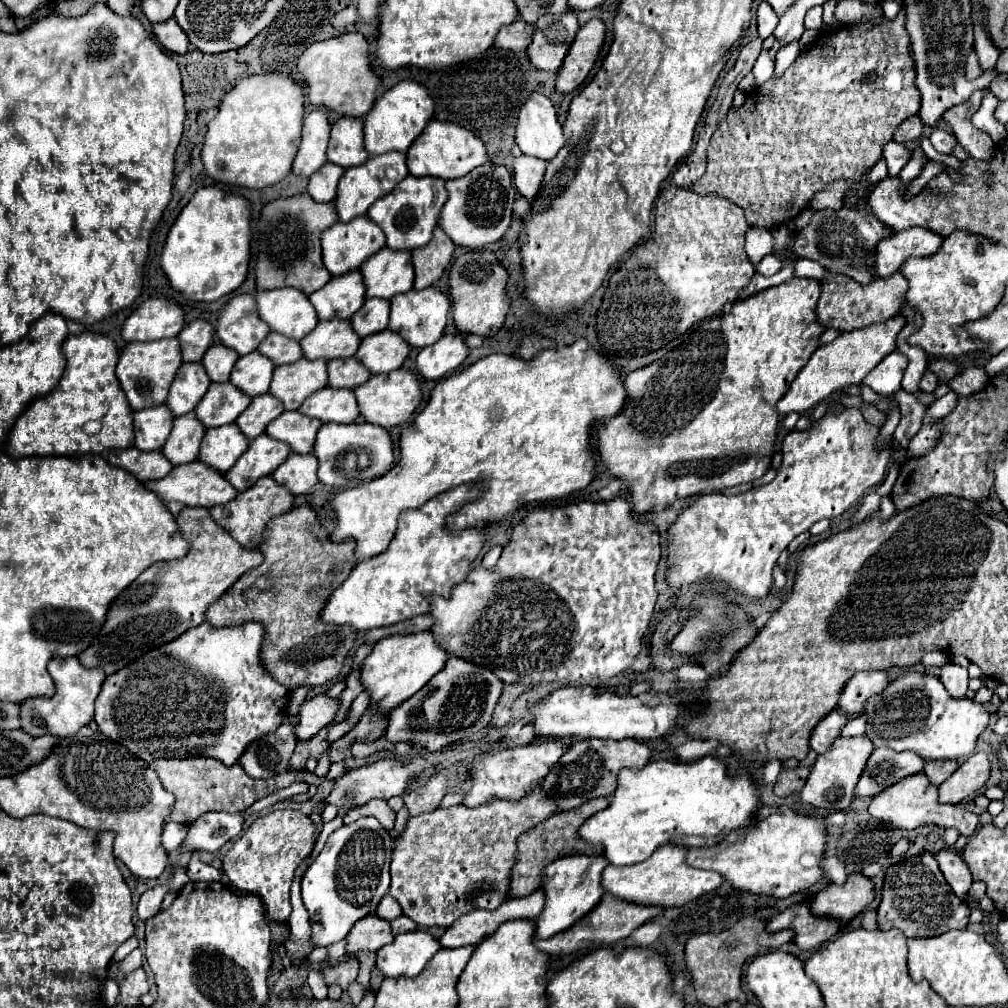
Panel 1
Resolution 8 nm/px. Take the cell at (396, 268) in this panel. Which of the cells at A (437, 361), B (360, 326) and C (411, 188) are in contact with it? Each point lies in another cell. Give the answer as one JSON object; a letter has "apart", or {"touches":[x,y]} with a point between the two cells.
{"A":"apart","B":{"touches":[377,299]},"C":{"touches":[397,250]}}

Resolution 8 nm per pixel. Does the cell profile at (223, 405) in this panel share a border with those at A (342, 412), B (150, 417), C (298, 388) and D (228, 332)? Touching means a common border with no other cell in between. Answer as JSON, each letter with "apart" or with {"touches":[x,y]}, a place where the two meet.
{"A":"apart","B":"apart","C":"apart","D":"apart"}

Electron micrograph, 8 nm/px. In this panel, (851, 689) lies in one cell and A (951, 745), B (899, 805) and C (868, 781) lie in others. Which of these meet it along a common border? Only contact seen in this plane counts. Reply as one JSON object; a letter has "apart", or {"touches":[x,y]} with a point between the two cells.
{"A":{"touches":[873,695]},"B":"apart","C":"apart"}

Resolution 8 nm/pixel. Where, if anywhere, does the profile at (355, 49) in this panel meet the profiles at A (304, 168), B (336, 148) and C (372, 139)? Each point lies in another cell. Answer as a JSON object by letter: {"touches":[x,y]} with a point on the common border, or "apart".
{"A":{"touches":[320,109]},"B":{"touches":[351,116]},"C":{"touches":[372,106]}}

